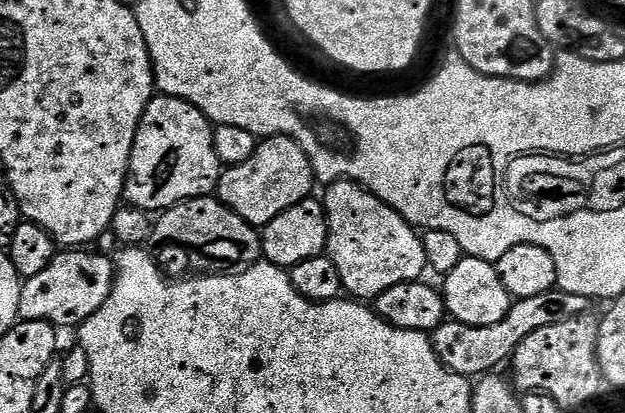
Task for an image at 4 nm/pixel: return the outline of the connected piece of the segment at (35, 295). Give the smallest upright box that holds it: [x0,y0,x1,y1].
[19,248,115,323]

